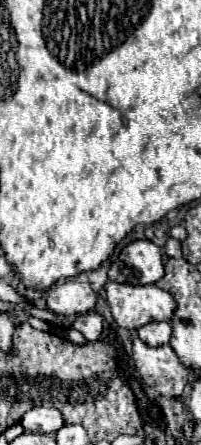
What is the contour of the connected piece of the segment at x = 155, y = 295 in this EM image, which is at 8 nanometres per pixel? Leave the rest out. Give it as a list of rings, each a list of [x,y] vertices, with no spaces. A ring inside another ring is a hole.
[[[108,283],[108,305],[116,323],[124,329],[138,329],[152,321],[170,321],[174,315],[174,297],[158,285],[120,285]]]

